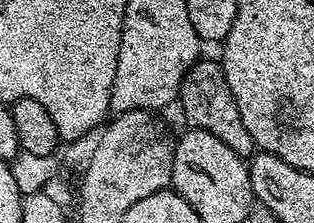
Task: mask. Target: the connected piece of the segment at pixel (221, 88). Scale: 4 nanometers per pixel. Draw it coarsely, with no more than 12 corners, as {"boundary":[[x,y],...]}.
{"boundary":[[200,58],[177,99],[191,128],[233,154],[257,149],[218,59]]}

